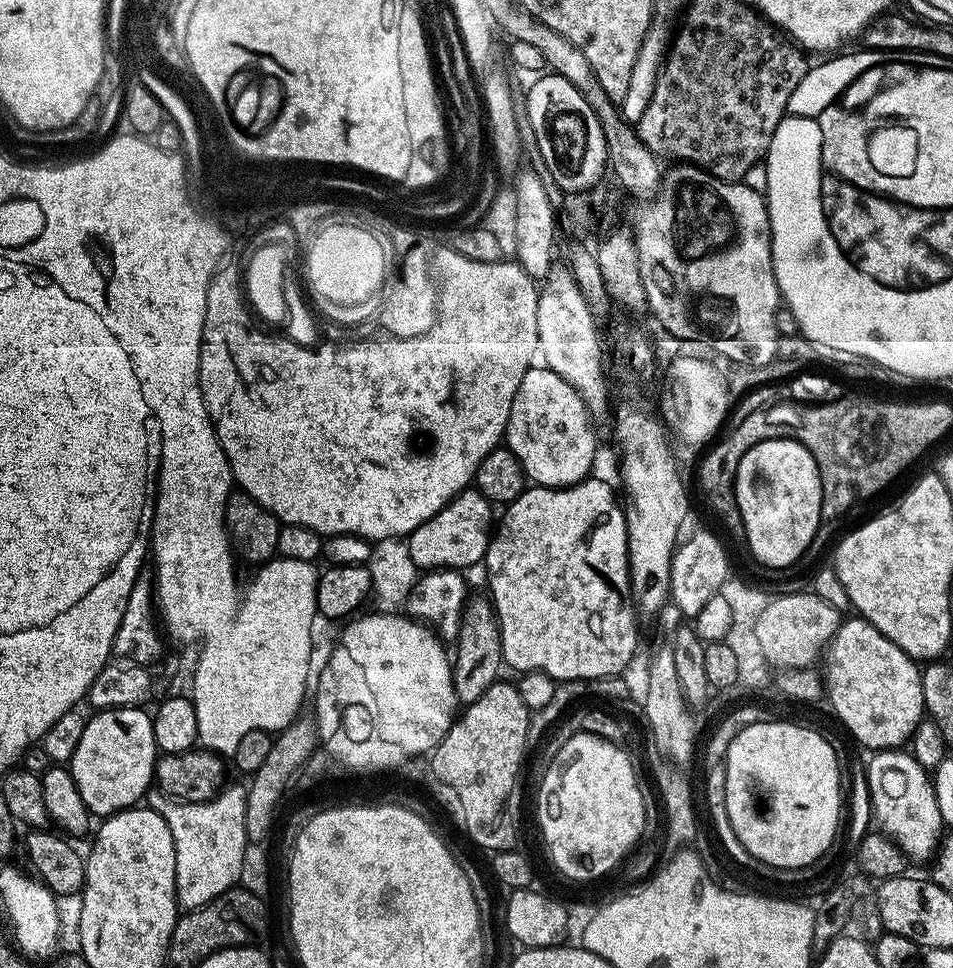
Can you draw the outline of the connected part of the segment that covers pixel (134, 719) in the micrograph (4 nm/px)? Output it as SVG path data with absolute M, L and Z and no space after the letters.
M140 706L100 710L95 713L93 720L91 717L85 723L82 739L78 741L78 750L74 750L70 761L70 771L78 786L78 794L82 794L82 802L86 802L93 817L107 818L116 812L124 812L127 808L135 808L143 801L140 799L147 794L148 787L153 787L158 749L152 729L152 716L144 711Z

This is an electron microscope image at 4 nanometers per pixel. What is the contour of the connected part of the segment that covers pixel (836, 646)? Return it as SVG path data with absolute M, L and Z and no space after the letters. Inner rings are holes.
M855 618L845 619L840 629L836 631L836 638L830 645L832 652L832 668L836 677L830 680L830 698L836 707L836 716L848 727L848 732L864 748L871 750L900 750L911 741L919 727L920 721L925 719L924 691L922 690L922 668L911 656L905 654L901 648L894 646L885 636L875 628L869 620Z

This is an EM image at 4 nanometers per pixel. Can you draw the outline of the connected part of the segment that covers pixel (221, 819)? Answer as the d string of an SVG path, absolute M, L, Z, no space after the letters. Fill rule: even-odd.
M227 787L215 800L185 802L160 798L154 807L170 828L176 851L176 902L181 909L215 900L239 881L243 854L250 845L244 829L245 789Z

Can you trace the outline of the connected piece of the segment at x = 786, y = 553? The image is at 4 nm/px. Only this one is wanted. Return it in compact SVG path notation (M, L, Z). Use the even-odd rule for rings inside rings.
M767 440L758 442L742 458L736 475L736 498L741 521L744 524L746 547L760 564L768 568L788 568L795 565L800 556L810 546L811 540L822 525L822 482L818 466L806 450L796 440Z

